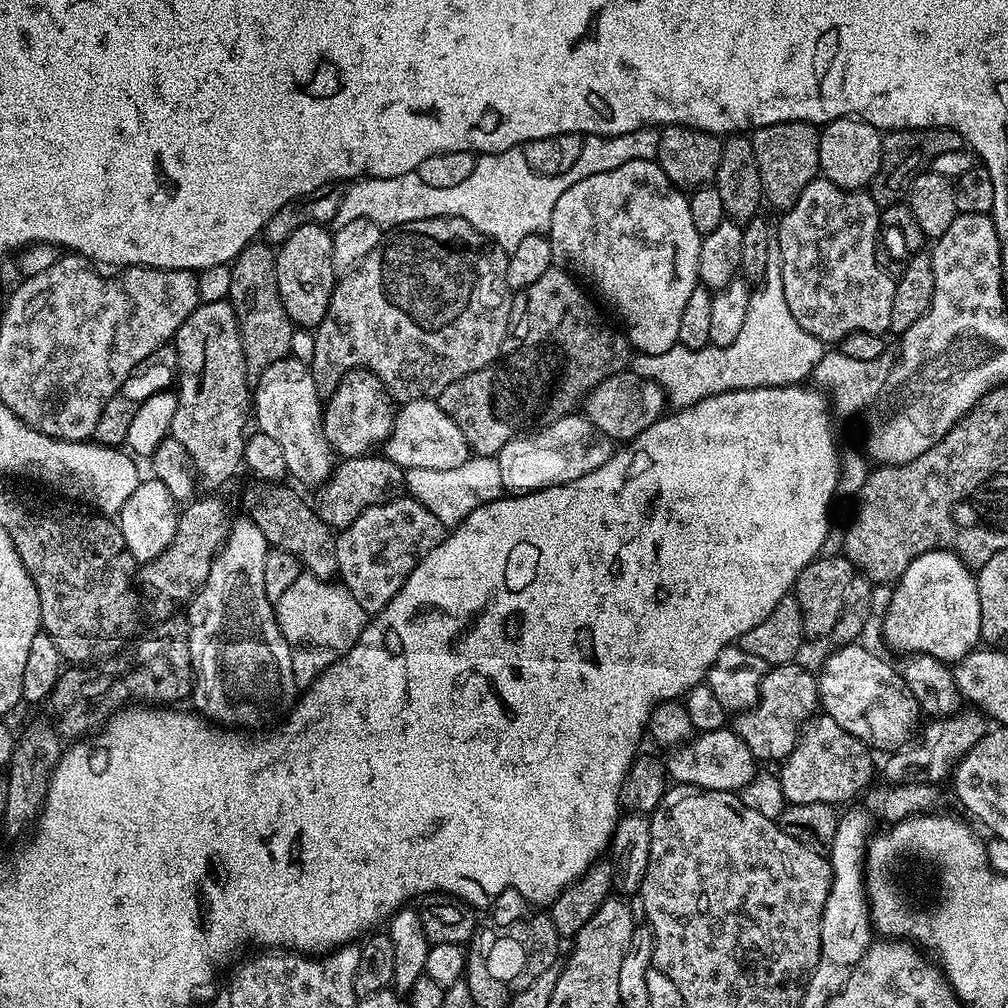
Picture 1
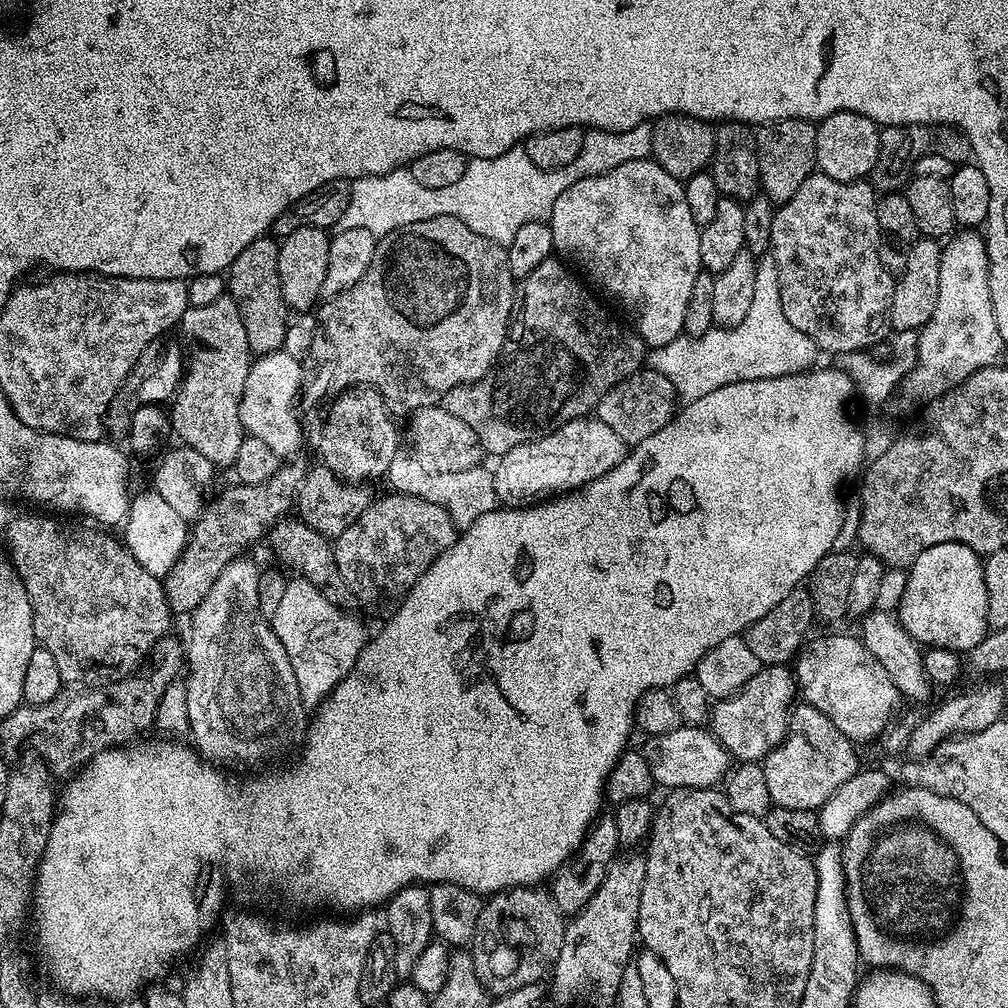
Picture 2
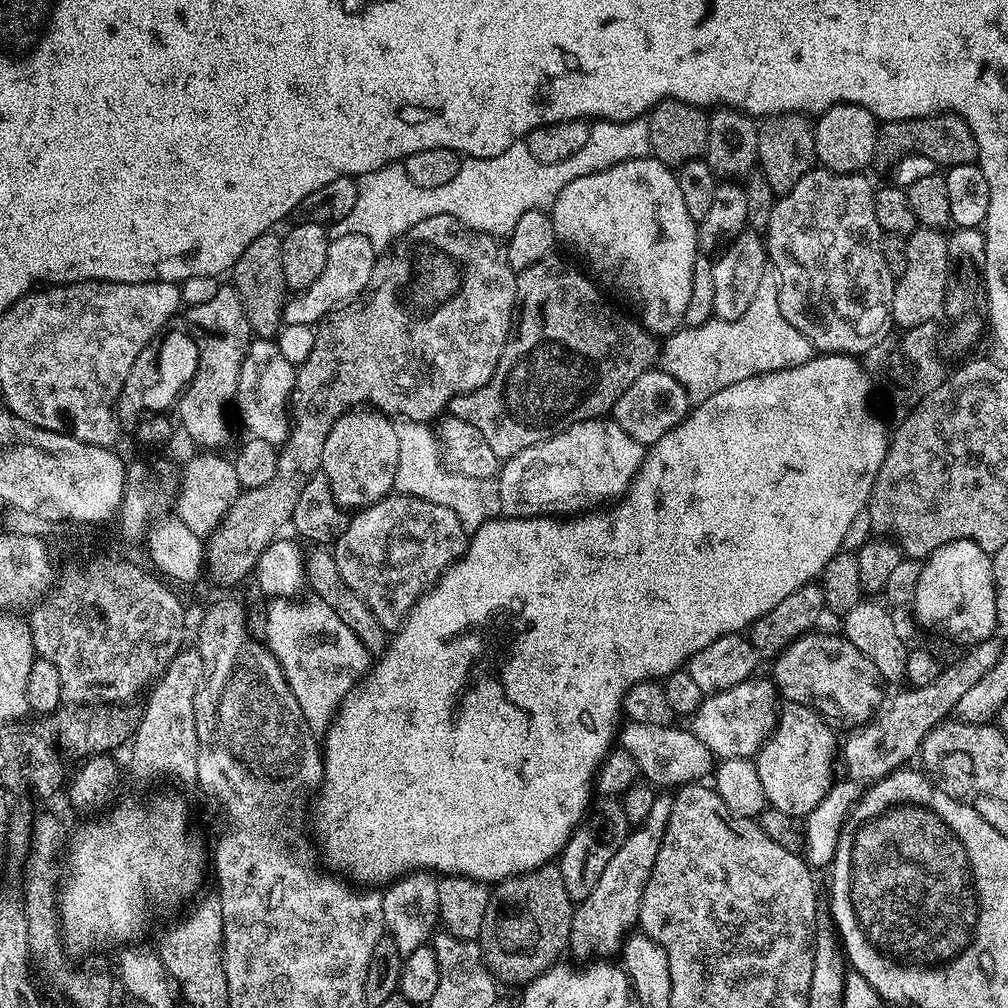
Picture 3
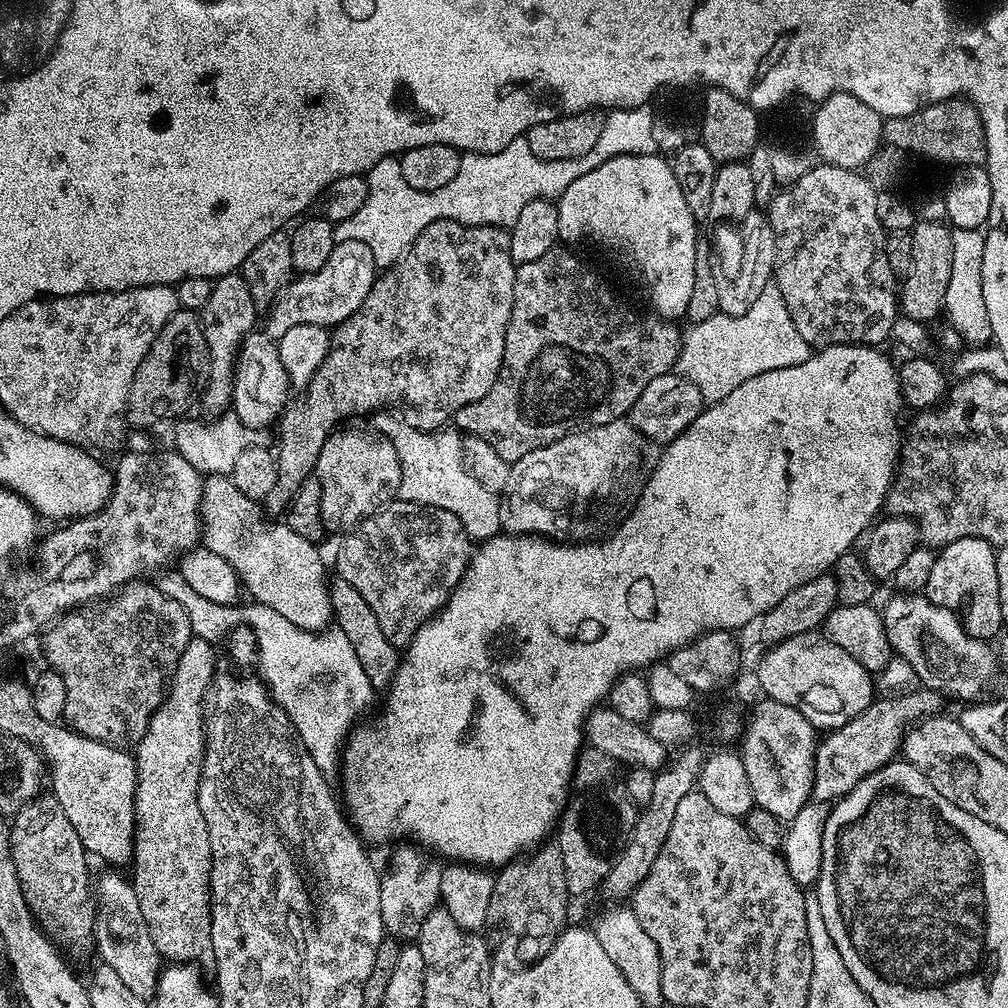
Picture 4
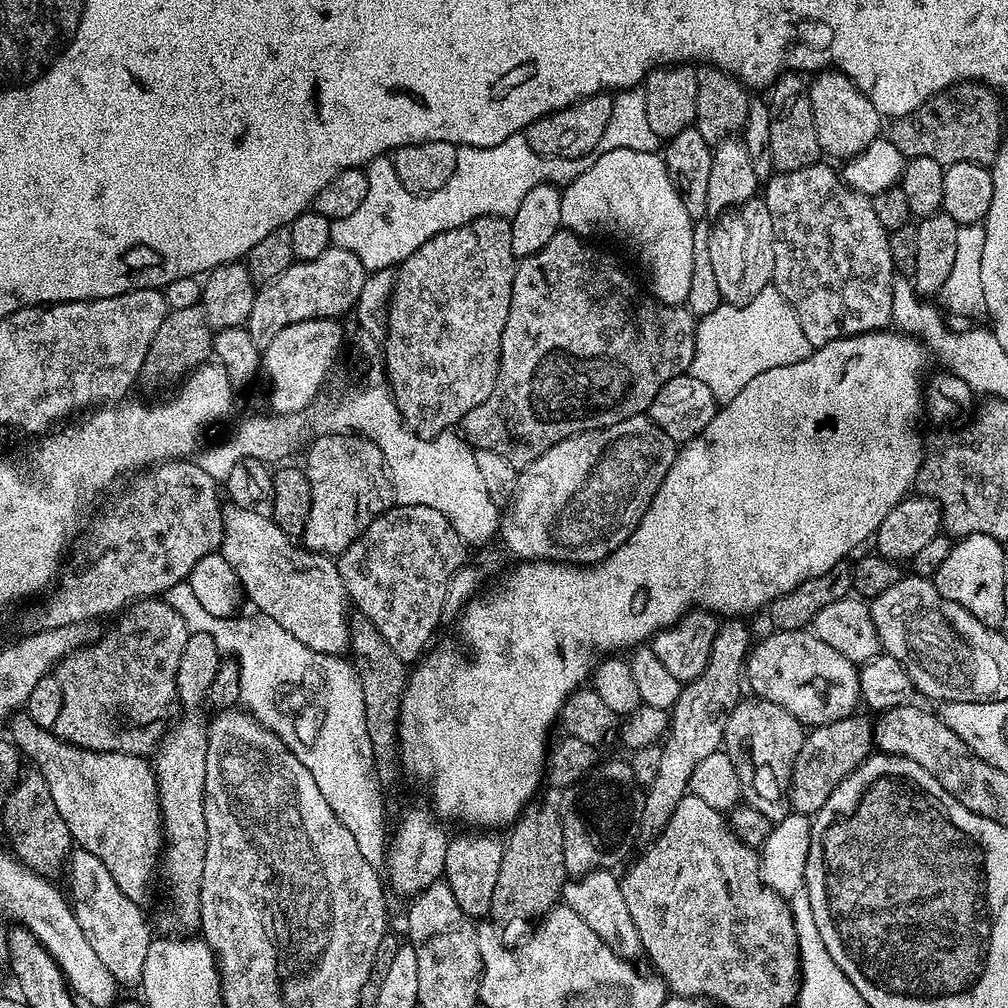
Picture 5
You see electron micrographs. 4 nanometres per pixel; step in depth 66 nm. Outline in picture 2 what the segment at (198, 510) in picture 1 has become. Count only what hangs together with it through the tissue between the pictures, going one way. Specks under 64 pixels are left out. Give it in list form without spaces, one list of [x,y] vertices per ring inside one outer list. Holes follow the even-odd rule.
[[[296,462],[281,463],[274,478],[266,478],[266,482],[261,484],[232,482],[225,492],[217,494],[216,500],[207,501],[204,511],[191,529],[183,555],[162,580],[164,593],[168,596],[168,604],[173,613],[191,614],[202,602],[202,598],[210,594],[210,586],[218,582],[218,574],[226,570],[228,563],[241,559],[247,553],[244,551],[255,540],[263,541],[268,529],[293,511],[306,468],[305,465],[292,463]]]

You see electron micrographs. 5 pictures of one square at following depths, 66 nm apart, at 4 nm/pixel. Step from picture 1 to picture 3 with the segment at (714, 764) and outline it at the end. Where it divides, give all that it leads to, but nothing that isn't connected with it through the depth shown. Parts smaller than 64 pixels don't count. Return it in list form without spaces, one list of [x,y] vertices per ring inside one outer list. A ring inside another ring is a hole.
[[[627,721],[619,729],[619,745],[631,754],[635,764],[639,766],[641,775],[652,785],[662,788],[676,788],[695,780],[705,779],[714,766],[714,757],[709,748],[699,742],[689,729],[680,730],[673,725],[650,726],[649,723]]]

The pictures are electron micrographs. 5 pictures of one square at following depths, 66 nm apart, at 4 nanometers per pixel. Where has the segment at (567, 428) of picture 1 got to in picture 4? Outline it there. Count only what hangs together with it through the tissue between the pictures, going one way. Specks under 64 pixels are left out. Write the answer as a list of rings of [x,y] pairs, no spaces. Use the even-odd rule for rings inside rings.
[[[627,419],[585,426],[545,448],[536,448],[521,460],[511,461],[508,481],[500,496],[501,529],[513,536],[531,534],[557,542],[583,541],[584,532],[594,531],[596,524],[611,529],[636,503],[648,476],[660,461],[660,454],[661,449],[653,441],[647,440]]]

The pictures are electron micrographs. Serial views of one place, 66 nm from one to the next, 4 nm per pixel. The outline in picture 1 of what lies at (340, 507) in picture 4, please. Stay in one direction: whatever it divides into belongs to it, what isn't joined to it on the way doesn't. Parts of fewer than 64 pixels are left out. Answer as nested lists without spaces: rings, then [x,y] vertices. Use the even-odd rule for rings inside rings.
[[[366,368],[347,372],[327,397],[322,408],[322,427],[326,442],[340,458],[366,456],[379,449],[392,432],[394,401],[383,382]]]

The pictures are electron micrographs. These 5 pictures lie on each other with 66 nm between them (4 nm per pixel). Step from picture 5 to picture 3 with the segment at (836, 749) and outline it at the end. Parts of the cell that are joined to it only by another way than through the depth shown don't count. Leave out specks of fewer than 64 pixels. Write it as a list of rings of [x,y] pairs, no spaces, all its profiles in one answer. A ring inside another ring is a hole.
[[[995,639],[983,640],[981,644],[973,644],[961,660],[945,667],[936,680],[929,685],[905,687],[905,692],[896,692],[892,697],[881,699],[879,708],[876,709],[871,720],[863,726],[857,726],[843,737],[842,747],[838,756],[844,760],[847,779],[859,782],[875,782],[883,776],[897,771],[909,763],[908,759],[915,757],[920,751],[920,744],[926,738],[931,728],[943,724],[955,711],[962,694],[983,678],[986,670],[996,664],[998,655],[997,641]]]

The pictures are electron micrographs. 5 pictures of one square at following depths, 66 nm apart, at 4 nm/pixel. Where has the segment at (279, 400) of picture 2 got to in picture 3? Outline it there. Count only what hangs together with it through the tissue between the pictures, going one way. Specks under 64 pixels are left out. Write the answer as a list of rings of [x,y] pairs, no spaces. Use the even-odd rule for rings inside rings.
[[[256,338],[249,343],[244,350],[244,361],[238,374],[238,386],[236,387],[236,398],[234,401],[234,412],[240,415],[240,420],[244,423],[247,435],[253,440],[265,440],[277,446],[283,445],[284,439],[288,437],[288,425],[290,416],[286,409],[290,404],[292,387],[296,381],[296,368],[284,355],[279,343],[272,338]]]

